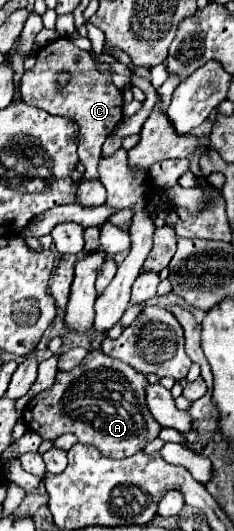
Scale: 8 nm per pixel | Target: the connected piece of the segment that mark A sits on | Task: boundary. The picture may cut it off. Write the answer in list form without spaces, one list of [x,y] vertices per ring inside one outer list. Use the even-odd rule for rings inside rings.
[[[90,351],[80,365],[72,371],[58,371],[54,385],[28,401],[24,421],[44,441],[54,441],[70,431],[80,443],[98,447],[102,455],[124,459],[142,451],[162,429],[146,407],[146,385],[146,377],[130,365],[100,351]]]

